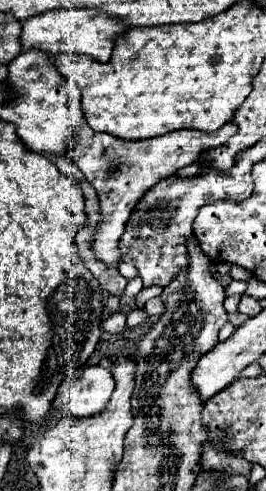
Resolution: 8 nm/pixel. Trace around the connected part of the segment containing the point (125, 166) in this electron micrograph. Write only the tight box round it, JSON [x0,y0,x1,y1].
[70,122,238,268]

